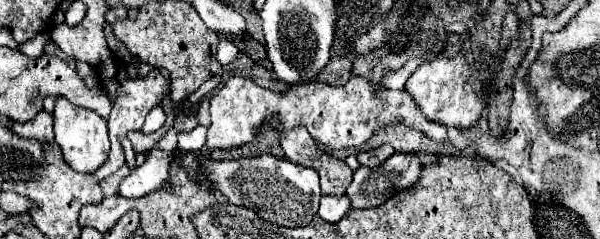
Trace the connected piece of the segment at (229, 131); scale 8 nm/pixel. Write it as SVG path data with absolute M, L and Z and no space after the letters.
M350 75L344 85L292 85L288 91L272 91L254 83L252 77L230 77L226 85L210 99L212 125L206 135L208 149L234 149L244 143L256 141L258 129L268 119L278 119L282 131L292 127L306 127L314 141L328 149L360 147L376 135L376 131L394 127L396 121L410 129L426 133L434 141L446 139L446 127L432 123L416 111L416 105L408 99L406 91L392 91L372 83L366 77Z

